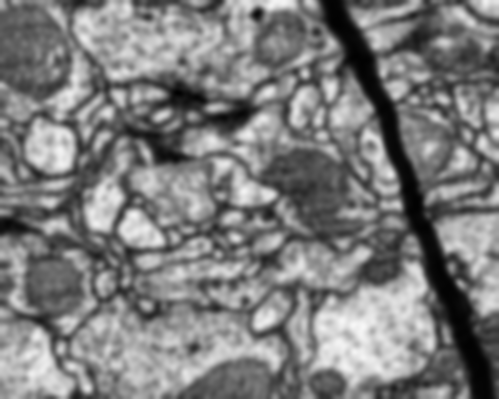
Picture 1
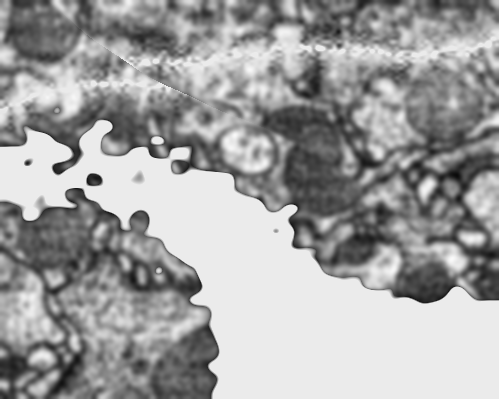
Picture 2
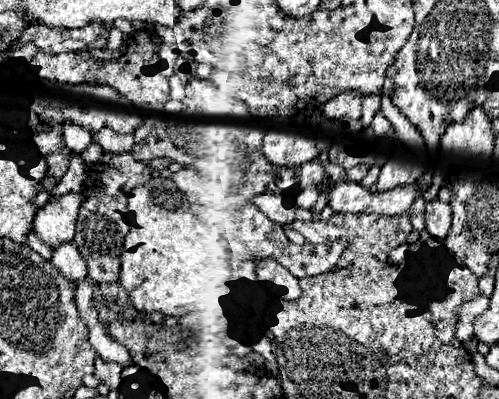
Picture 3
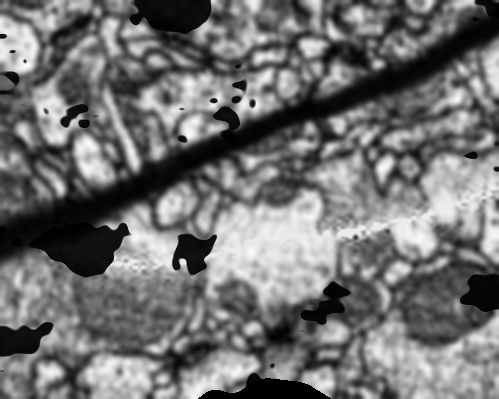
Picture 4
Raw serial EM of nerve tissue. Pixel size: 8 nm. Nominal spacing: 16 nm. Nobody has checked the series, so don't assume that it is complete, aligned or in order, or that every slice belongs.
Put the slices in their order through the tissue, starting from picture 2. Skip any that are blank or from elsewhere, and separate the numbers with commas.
2, 4, 1, 3

